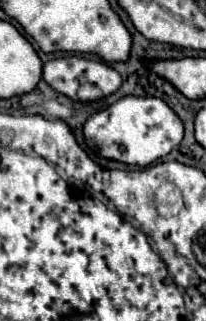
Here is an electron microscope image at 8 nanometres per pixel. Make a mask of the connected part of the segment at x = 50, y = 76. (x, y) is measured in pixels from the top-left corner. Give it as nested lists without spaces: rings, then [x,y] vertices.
[[[75,55],[57,57],[43,65],[43,79],[59,93],[77,99],[77,89],[83,83],[95,83],[109,97],[121,87],[121,75],[107,63],[91,61]]]

